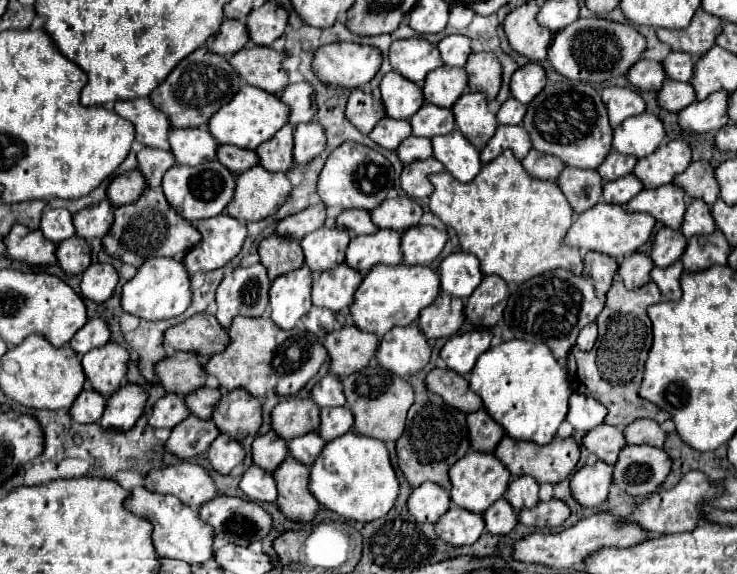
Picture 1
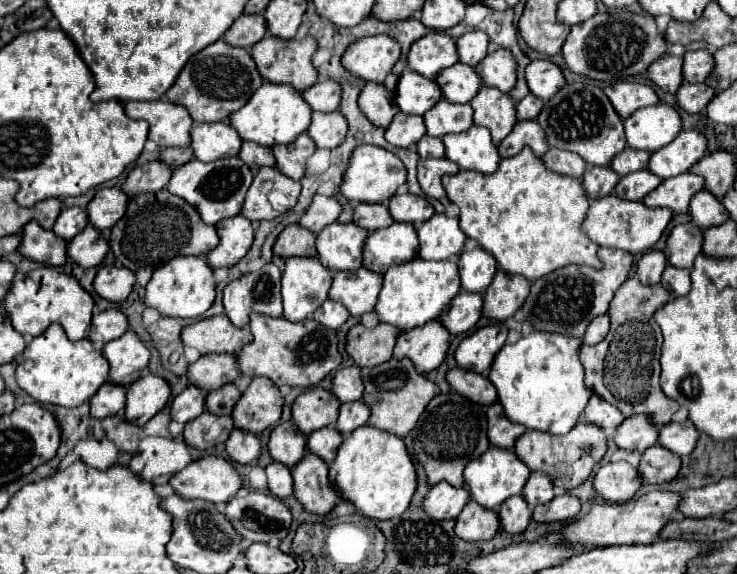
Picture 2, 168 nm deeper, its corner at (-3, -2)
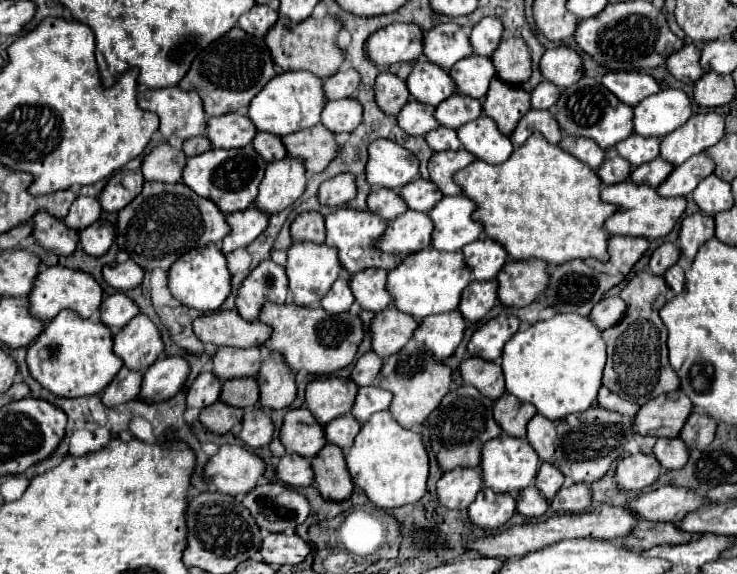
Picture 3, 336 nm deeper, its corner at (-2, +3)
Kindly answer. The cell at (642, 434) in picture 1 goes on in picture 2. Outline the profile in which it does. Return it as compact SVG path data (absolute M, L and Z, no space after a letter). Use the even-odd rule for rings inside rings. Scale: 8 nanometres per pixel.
M686 420L684 424L672 422L672 424L660 426L658 444L666 446L668 450L672 450L678 456L684 456L696 448L698 438L700 438L700 432L696 426L692 426L690 420Z

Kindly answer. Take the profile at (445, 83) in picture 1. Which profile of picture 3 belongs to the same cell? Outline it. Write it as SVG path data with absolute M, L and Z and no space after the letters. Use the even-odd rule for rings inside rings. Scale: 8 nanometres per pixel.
M469 55L461 61L457 61L449 69L451 79L455 81L457 93L481 99L487 93L489 81L495 77L495 69L489 57L475 57Z

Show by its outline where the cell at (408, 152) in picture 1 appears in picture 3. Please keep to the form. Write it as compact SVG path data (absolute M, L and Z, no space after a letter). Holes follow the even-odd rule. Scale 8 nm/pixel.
M437 127L431 133L427 133L425 141L433 151L447 151L447 149L457 151L461 147L455 129L445 129L445 127Z

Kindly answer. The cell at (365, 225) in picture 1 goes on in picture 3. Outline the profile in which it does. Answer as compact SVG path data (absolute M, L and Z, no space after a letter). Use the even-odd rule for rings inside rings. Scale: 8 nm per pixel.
M391 189L371 191L367 197L367 209L385 221L393 221L399 215L399 193Z

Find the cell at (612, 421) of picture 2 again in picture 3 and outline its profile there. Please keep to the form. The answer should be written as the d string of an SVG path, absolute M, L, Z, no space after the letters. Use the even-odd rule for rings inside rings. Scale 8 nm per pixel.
M605 387L599 389L597 405L603 407L603 409L621 413L621 415L625 415L625 417L633 417L633 415L637 413L637 409L639 409L639 405L633 405L633 403L629 403L629 401L623 401L623 399L617 397L615 393L609 393L609 389L605 389Z

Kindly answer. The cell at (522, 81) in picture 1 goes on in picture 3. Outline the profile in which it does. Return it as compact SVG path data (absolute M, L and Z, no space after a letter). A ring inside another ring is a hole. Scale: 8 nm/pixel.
M567 47L547 49L545 55L541 57L539 69L543 79L551 81L557 87L573 85L573 81L579 81L583 75L579 55Z

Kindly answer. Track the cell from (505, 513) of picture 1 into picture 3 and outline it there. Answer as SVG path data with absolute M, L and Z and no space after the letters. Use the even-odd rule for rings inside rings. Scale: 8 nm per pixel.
M535 485L521 489L521 491L517 493L515 501L517 501L517 513L523 515L523 517L527 517L527 519L539 517L539 515L543 515L543 513L549 509L547 499L541 497L541 493L537 491Z

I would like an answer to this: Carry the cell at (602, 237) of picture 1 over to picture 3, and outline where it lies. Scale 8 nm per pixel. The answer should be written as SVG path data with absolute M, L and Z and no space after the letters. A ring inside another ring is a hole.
M623 181L617 185L607 185L601 189L601 199L605 203L617 205L617 211L605 221L607 235L627 235L627 237L645 237L649 241L665 237L685 211L685 197L665 199L659 197L653 187L647 185L633 185L631 181Z

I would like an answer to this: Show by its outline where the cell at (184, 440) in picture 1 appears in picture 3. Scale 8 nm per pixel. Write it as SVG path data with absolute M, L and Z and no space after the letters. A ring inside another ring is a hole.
M221 401L205 407L199 415L199 421L201 425L211 431L211 433L217 433L217 435L225 435L227 431L231 431L231 427L239 425L243 419L243 409L237 409L237 407L229 407L229 405L223 405Z

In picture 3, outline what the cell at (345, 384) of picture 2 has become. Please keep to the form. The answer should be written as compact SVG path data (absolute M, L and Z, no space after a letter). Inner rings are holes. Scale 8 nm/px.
M369 351L369 353L365 353L363 357L357 359L357 363L355 363L353 373L351 373L349 379L355 385L359 385L359 387L363 387L363 385L375 385L377 383L377 373L379 373L381 365L383 365L383 359L379 359L373 351Z

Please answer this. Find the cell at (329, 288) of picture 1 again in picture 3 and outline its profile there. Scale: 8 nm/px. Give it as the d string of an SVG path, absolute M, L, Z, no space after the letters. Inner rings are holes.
M363 269L349 277L349 289L363 309L379 313L391 303L385 293L385 277L385 269Z

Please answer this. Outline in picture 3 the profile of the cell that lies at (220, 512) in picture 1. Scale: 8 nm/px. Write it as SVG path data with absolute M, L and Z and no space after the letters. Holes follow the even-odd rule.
M283 483L257 485L241 503L255 517L259 529L271 533L293 533L309 515L307 499Z

